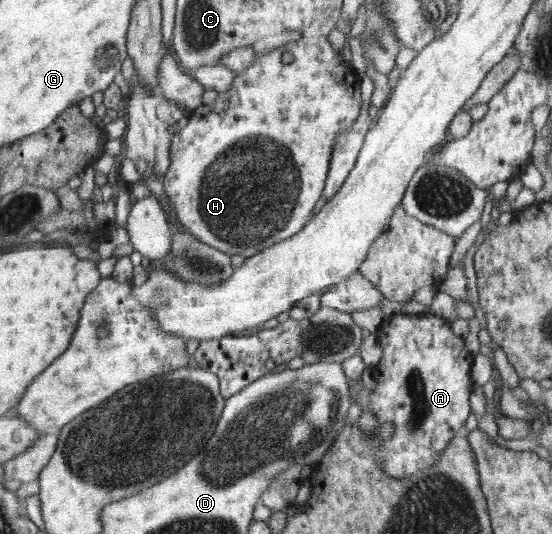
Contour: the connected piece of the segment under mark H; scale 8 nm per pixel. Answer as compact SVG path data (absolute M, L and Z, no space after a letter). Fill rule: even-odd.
M318 26L317 28L311 28L308 33L301 34L296 41L269 50L267 54L257 54L255 62L247 70L237 73L237 78L235 78L231 89L219 94L215 103L202 105L192 111L187 125L176 134L171 146L171 167L163 181L163 187L174 206L174 212L179 218L179 222L186 227L190 234L199 238L200 242L233 256L238 254L245 258L254 257L265 249L270 249L274 245L279 245L289 238L295 237L315 215L313 210L315 210L319 199L324 196L326 189L327 178L330 173L330 160L335 152L334 146L337 145L338 134L342 134L344 130L348 130L355 125L359 114L361 114L361 108L363 108L361 106L363 104L361 77L350 66L343 67L338 64L337 52L333 50L331 42L327 40L327 35L328 32L325 32L325 28ZM287 52L293 55L294 60L285 65L283 56Z

